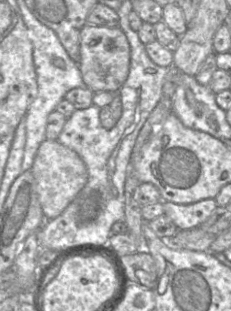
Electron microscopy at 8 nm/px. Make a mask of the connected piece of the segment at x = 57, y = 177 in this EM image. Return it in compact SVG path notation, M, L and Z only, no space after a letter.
M45 139L39 146L32 168L38 200L46 220L59 216L85 186L87 168L81 157L57 140Z

